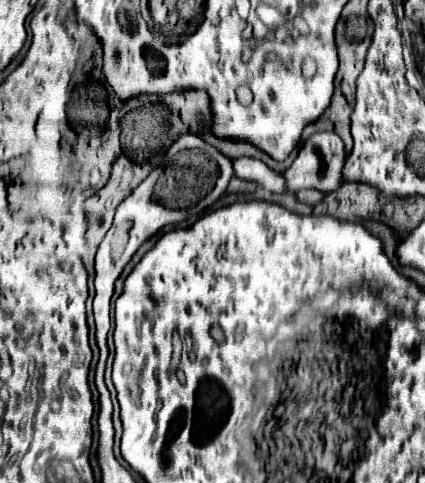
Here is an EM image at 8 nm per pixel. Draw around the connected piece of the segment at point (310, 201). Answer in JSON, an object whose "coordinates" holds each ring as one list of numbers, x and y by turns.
{"coordinates":[[307,189,307,191,297,191,295,197,297,197,297,201,307,203,307,205,315,205,315,203,319,203,319,199,323,199,319,191,311,191,311,189]]}

